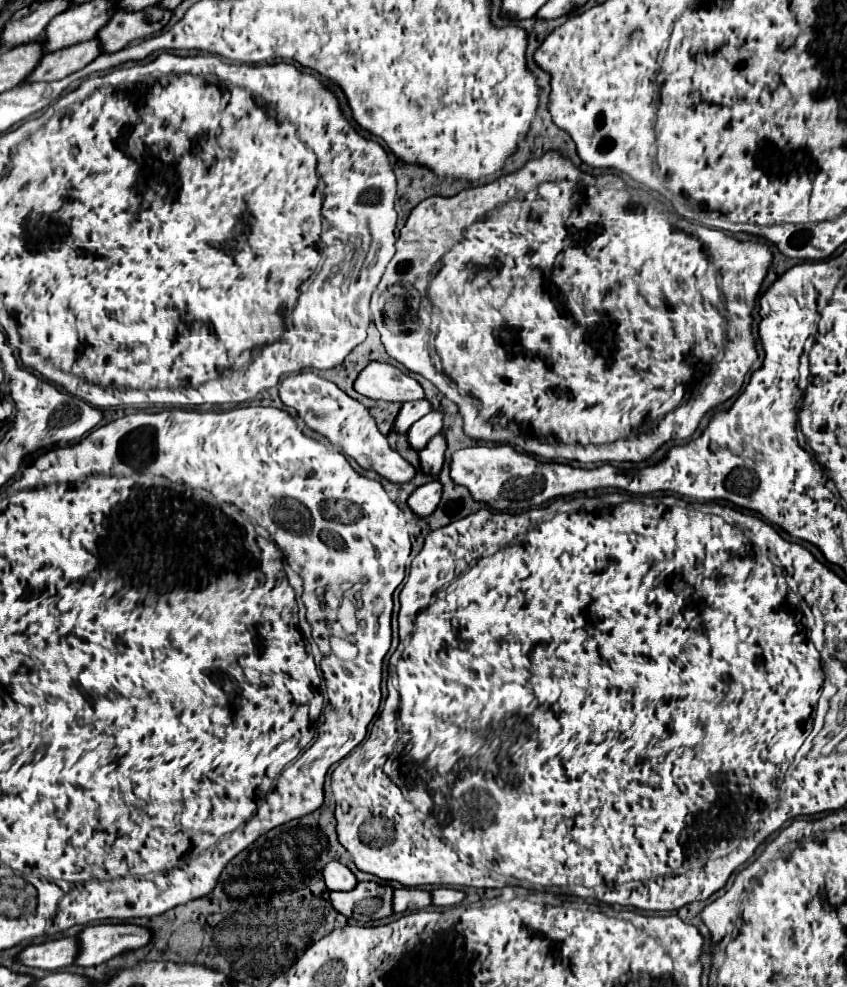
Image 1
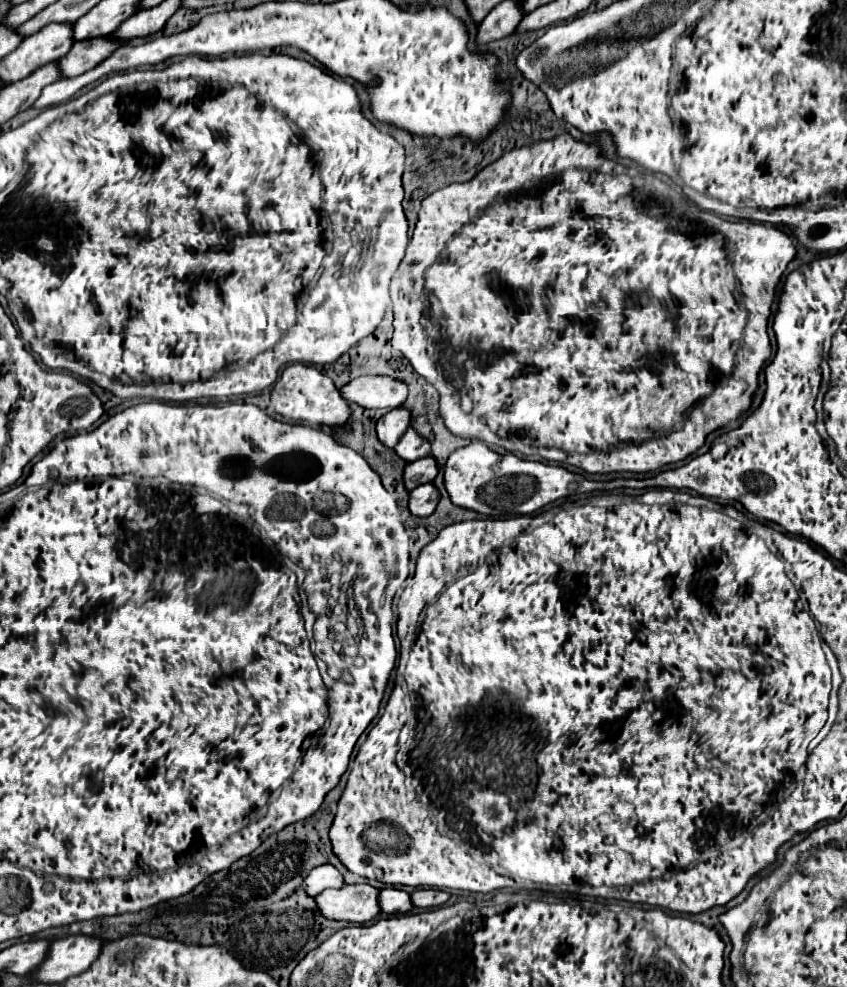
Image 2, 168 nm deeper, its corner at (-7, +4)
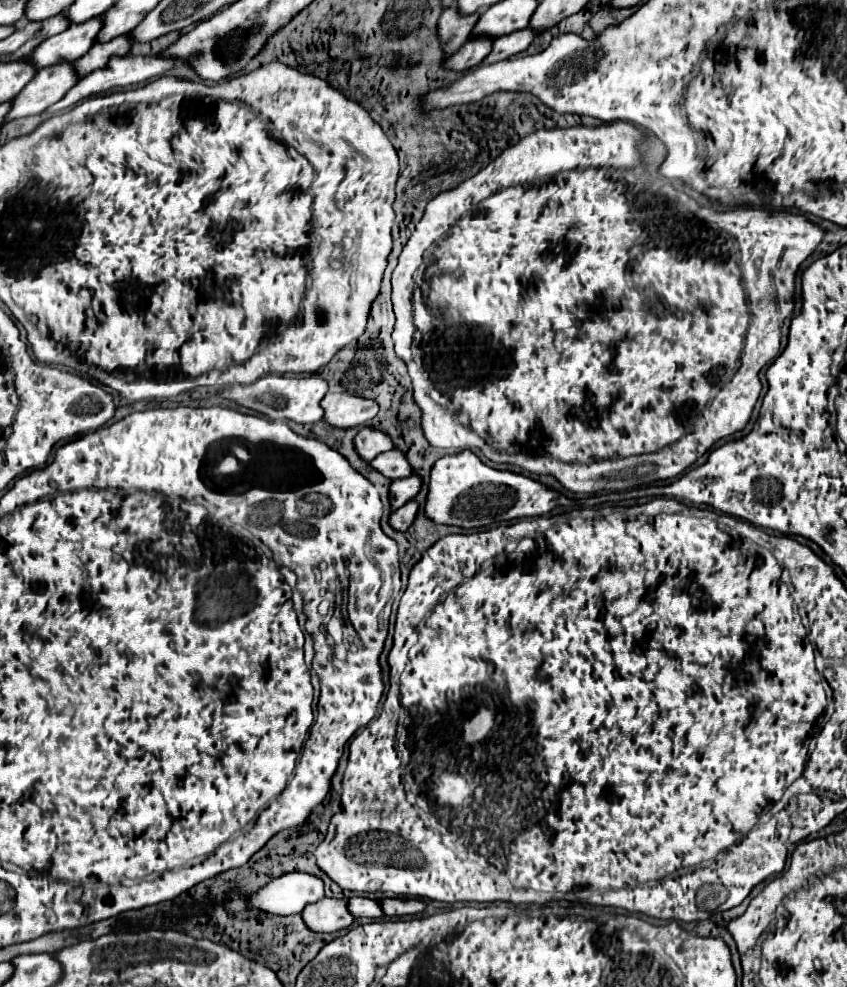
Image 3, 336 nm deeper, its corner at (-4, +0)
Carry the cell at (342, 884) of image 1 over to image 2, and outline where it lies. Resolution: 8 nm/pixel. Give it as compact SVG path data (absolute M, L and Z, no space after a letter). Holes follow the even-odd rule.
M325 863L325 865L315 867L307 875L307 879L305 879L305 889L313 897L319 895L321 891L329 889L329 887L343 887L343 885L345 885L345 881L343 881L341 871L335 865L331 865L331 863Z

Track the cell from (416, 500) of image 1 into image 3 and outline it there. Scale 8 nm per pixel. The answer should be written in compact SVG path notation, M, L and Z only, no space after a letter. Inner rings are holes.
M408 501L404 507L400 507L398 511L394 511L394 513L390 515L390 519L388 519L390 527L404 533L404 531L412 525L412 521L414 521L414 517L416 517L416 511L418 511L418 503L416 503L416 501Z

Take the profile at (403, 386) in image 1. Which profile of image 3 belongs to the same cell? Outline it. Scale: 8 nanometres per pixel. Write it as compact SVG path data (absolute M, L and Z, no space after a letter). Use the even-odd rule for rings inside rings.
M326 393L320 401L324 409L324 421L336 429L362 427L378 413L378 403L348 393Z

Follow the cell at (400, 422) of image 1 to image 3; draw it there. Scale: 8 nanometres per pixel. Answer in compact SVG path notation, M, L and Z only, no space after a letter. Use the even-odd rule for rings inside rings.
M360 429L360 433L354 437L354 449L366 463L370 463L376 455L390 451L392 441L388 441L388 435L376 429Z

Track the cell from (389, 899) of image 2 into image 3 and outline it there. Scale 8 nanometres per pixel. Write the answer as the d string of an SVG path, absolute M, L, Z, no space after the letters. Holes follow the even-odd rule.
M350 897L348 899L348 913L352 913L352 917L356 917L356 919L360 919L360 917L380 919L380 917L384 917L378 901L366 899L366 897Z

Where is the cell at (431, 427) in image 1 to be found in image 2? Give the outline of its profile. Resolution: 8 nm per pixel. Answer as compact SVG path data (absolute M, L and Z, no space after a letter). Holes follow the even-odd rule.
M409 427L407 433L401 437L401 441L395 445L395 451L399 457L403 457L405 461L411 463L411 461L417 461L417 459L429 455L431 443L425 437L421 437L413 427Z

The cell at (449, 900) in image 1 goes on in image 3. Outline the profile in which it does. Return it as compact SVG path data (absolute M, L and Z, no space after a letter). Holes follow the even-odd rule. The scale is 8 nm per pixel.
M384 897L380 899L380 907L384 909L386 917L402 917L414 915L426 909L426 905L418 899L404 899L404 897Z

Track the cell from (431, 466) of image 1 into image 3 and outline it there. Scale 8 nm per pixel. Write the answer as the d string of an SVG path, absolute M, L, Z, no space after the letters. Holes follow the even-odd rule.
M410 475L406 479L394 481L390 485L390 507L392 511L400 509L402 505L406 505L408 501L412 501L420 491L420 477L418 475Z

